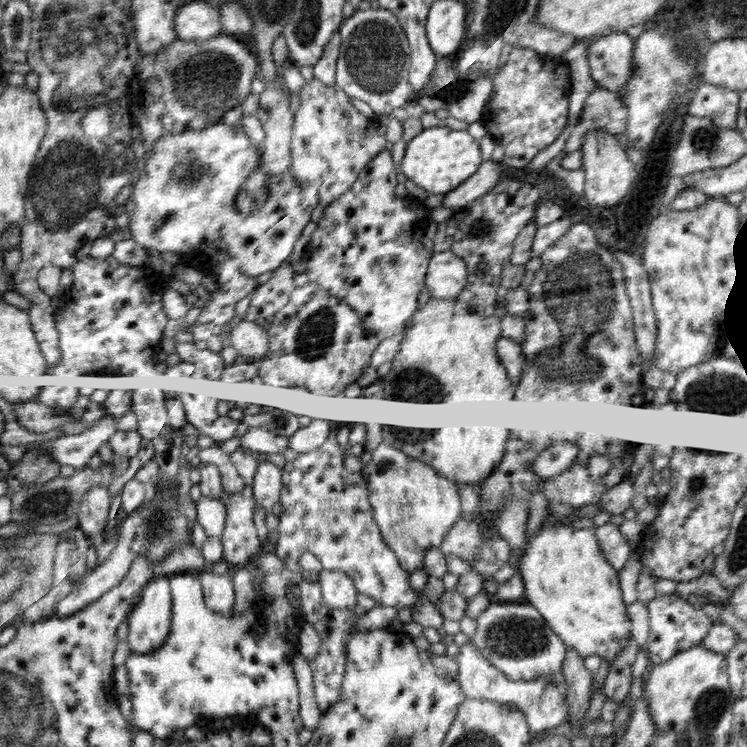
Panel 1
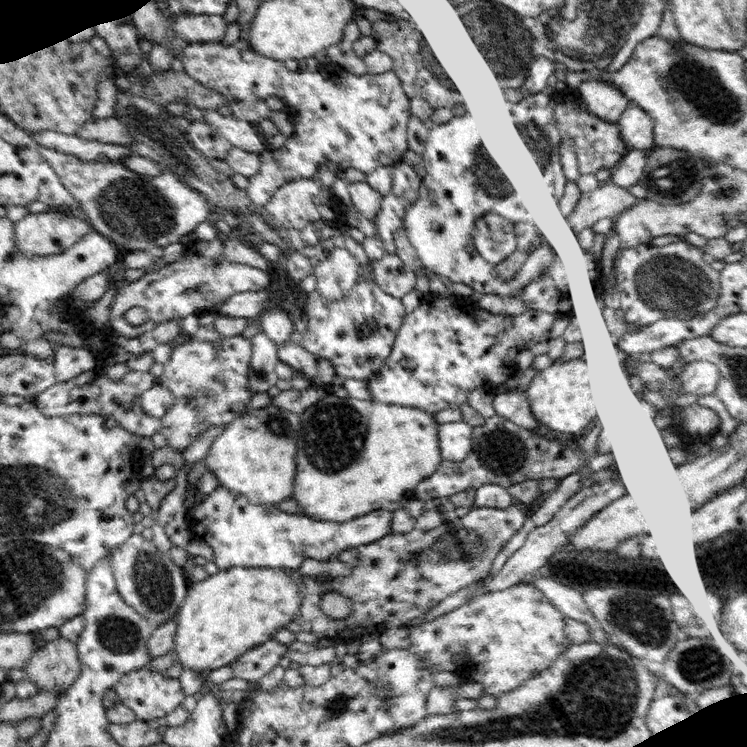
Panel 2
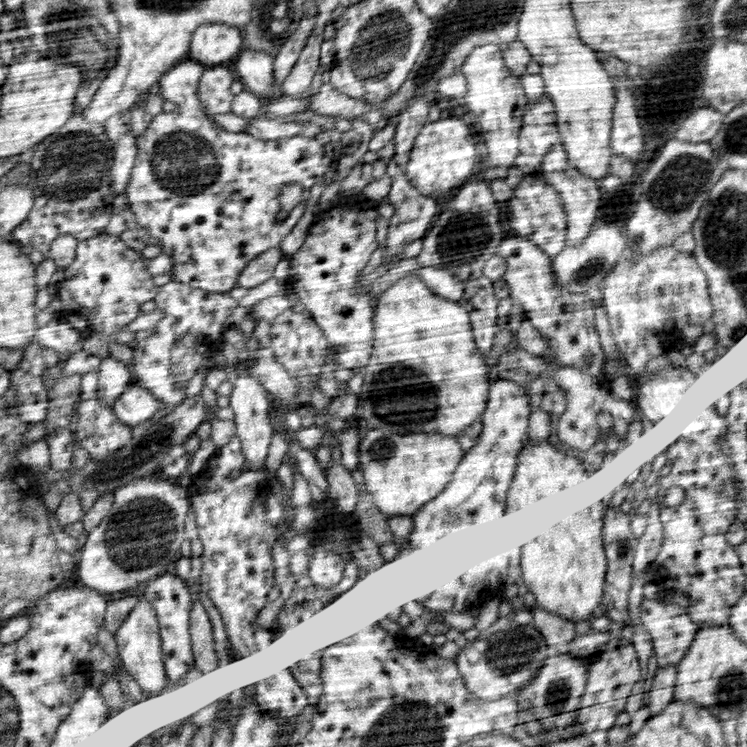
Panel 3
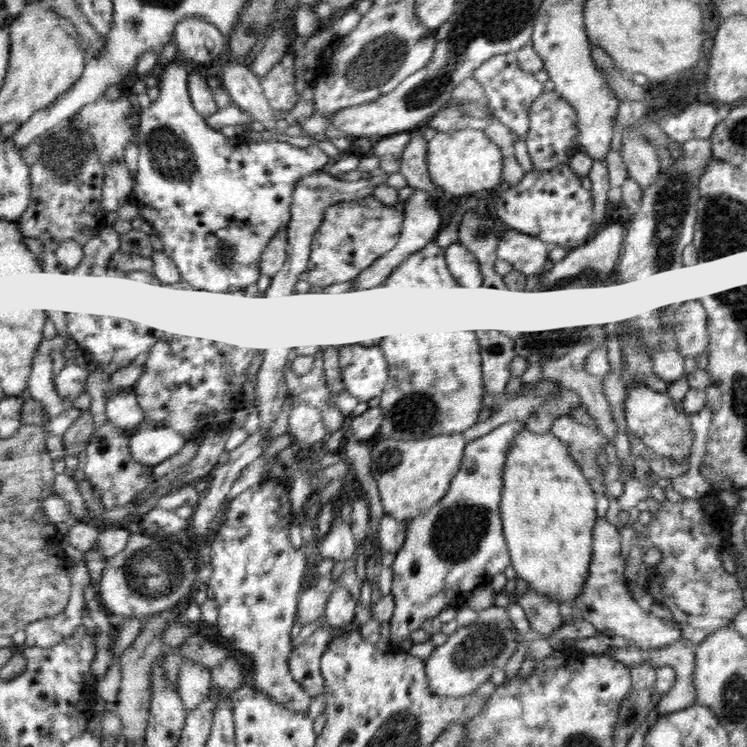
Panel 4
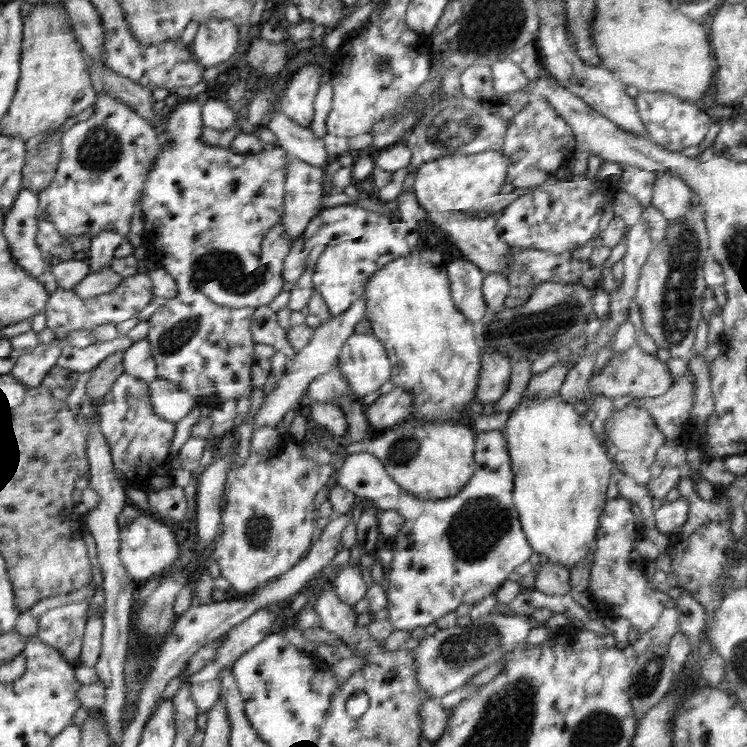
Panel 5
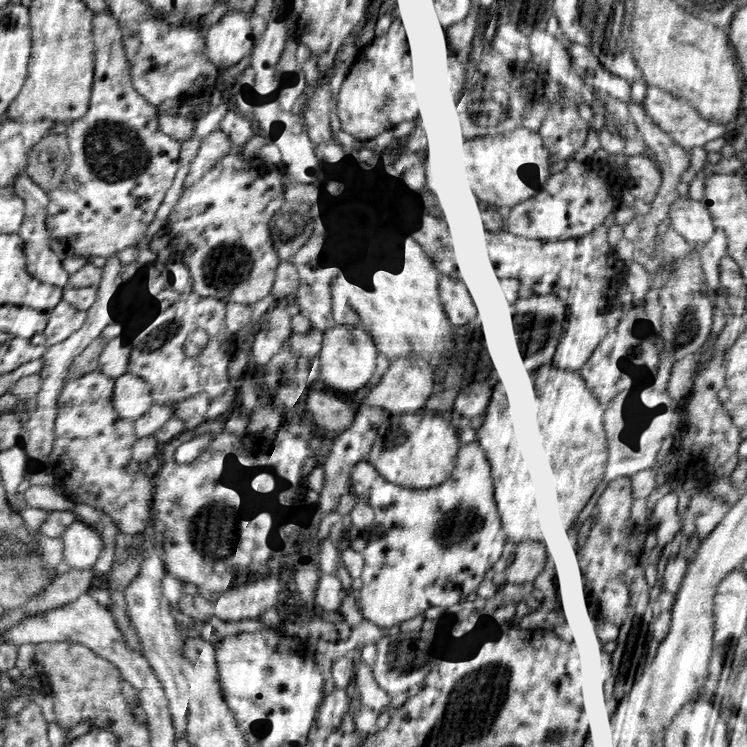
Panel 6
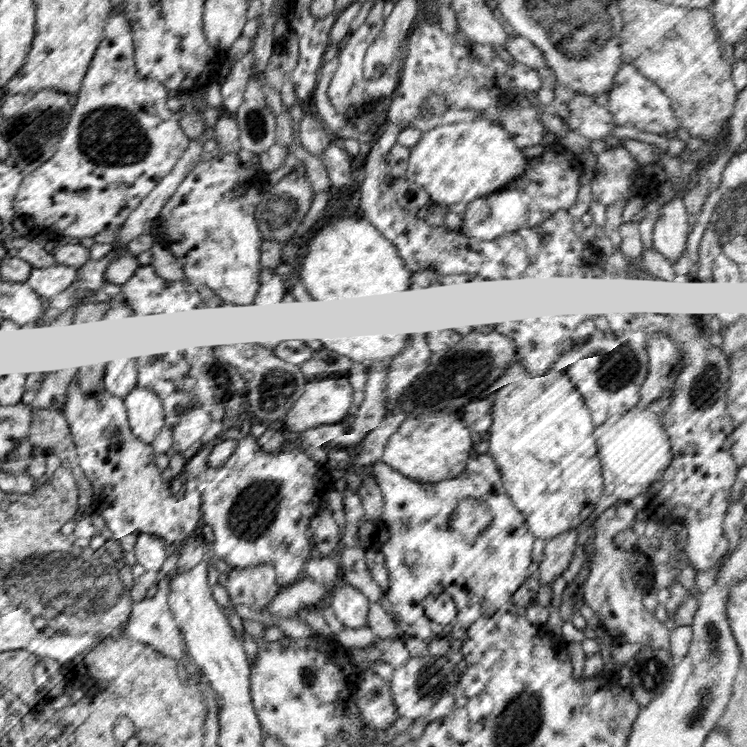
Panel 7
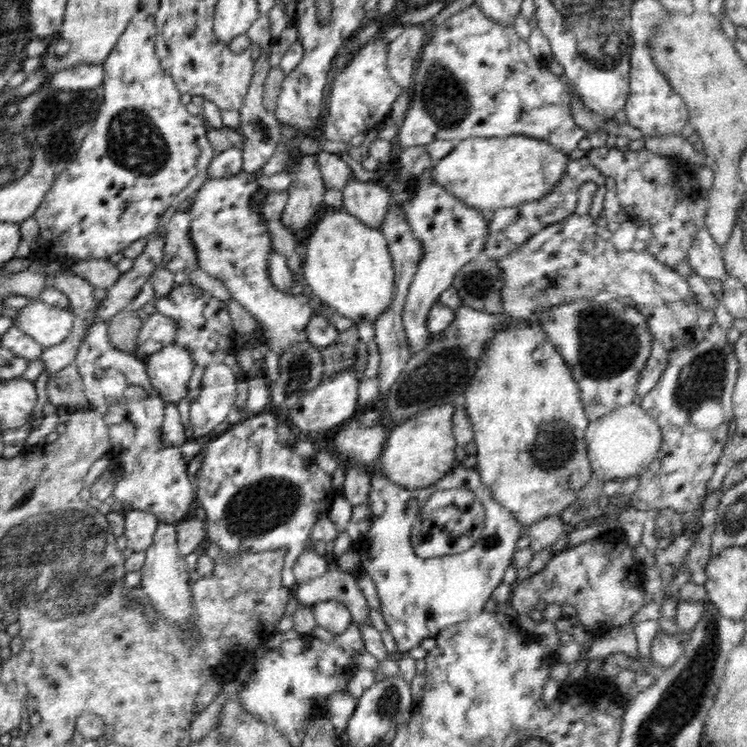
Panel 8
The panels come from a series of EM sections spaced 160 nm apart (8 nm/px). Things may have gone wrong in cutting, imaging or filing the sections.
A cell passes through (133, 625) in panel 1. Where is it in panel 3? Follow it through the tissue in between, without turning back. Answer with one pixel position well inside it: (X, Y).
(139, 642)

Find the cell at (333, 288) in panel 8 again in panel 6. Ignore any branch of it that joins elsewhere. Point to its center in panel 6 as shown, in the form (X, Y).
(392, 284)

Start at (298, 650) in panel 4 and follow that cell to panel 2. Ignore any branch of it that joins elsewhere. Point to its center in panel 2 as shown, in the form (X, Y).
(91, 394)

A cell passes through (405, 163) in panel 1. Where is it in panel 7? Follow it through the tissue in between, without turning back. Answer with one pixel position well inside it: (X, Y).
(453, 164)

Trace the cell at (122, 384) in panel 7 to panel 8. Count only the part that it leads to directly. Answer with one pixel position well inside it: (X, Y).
(158, 331)

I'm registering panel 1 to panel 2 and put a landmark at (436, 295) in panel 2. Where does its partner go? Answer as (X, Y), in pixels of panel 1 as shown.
(307, 253)

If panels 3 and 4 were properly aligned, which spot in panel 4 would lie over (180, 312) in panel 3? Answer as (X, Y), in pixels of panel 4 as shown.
(195, 356)

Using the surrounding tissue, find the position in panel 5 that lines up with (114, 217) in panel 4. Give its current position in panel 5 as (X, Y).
(111, 240)

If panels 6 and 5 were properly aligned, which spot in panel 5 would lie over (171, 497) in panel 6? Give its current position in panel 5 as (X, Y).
(221, 490)

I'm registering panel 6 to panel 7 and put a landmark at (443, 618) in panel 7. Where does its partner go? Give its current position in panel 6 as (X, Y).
(410, 606)

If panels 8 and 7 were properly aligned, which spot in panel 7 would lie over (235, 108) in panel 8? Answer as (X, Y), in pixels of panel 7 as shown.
(230, 99)

